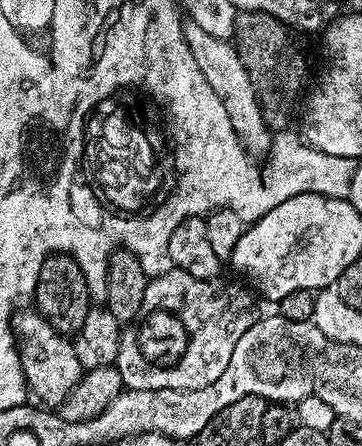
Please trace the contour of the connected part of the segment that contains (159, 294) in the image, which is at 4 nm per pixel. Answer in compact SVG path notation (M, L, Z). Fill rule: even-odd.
M173 267L167 273L147 280L144 303L140 303L133 326L134 333L123 332L116 362L125 388L140 391L199 389L208 387L208 383L216 383L216 379L224 375L224 367L228 367L228 359L232 359L232 351L236 351L240 335L254 325L256 314L255 294L245 284L233 285L222 280L196 279L183 269ZM158 309L170 316L163 319L162 325L158 325ZM177 320L186 332L186 342L179 357L174 354L178 345Z

